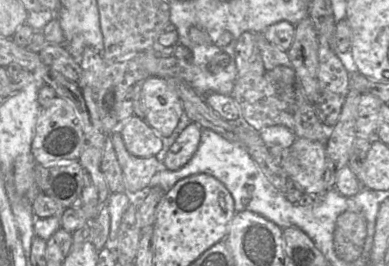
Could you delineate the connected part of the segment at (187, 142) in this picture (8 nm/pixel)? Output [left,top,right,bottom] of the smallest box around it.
[162,122,201,171]

